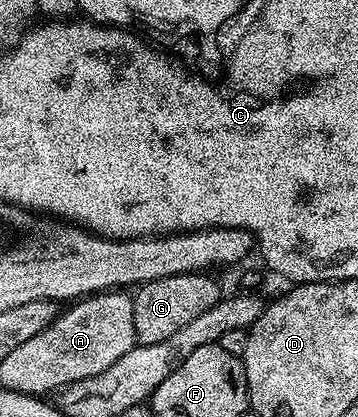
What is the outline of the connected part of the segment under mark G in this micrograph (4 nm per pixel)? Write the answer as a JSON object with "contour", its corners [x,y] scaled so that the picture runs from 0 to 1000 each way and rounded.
{"contour":[[[570,652],[503,655],[486,664],[413,674],[369,705],[383,825],[430,827],[455,823],[455,813],[478,813],[500,784],[522,784],[534,765],[547,765],[553,755],[567,755],[567,746],[601,736],[620,710],[623,695]]]}

